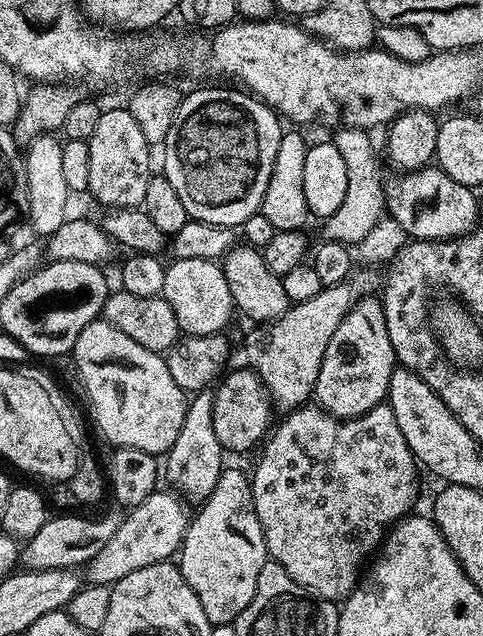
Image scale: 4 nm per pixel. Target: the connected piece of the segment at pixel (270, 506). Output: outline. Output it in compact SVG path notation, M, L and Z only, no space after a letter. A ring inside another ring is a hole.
M307 404L298 407L297 410L289 411L283 418L286 419L279 426L277 423L269 437L265 439L264 445L261 447L262 455L259 456L258 463L254 466L254 474L252 470L250 478L252 500L256 504L256 516L260 520L260 528L264 532L266 552L269 561L280 564L280 568L284 568L284 572L288 576L292 576L292 580L296 580L296 584L304 587L307 594L327 600L342 600L347 594L351 594L354 587L358 585L368 559L381 547L394 523L401 522L413 511L410 509L413 508L414 501L418 498L418 470L420 471L420 466L414 453L408 448L408 440L404 440L400 427L396 425L396 416L392 416L392 408L389 404L376 406L358 418L336 418L326 413L317 404Z

